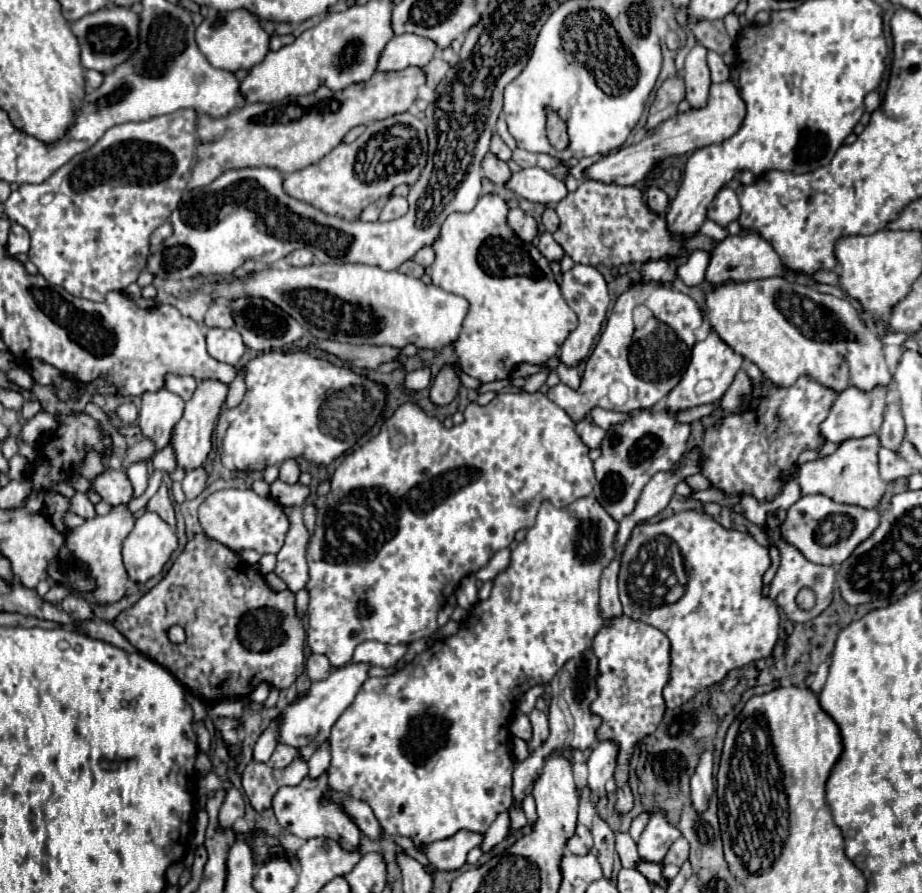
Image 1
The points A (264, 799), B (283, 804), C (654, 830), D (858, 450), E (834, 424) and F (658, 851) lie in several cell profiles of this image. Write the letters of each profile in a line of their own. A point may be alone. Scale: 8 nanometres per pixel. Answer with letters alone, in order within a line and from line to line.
A
B
C F
D
E

